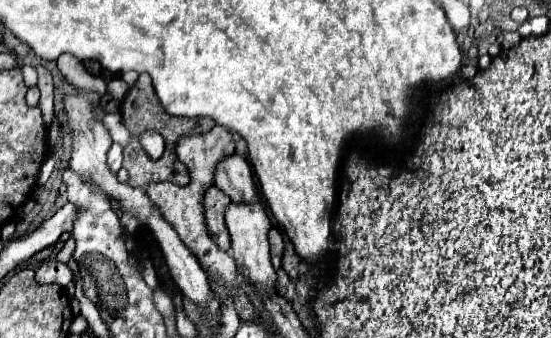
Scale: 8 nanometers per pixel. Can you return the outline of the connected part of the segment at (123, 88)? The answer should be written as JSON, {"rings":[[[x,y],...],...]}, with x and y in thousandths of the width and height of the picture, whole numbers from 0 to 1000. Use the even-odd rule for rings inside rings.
{"rings":[[[211,228],[211,234],[203,234],[200,246],[196,246],[196,275],[207,287],[207,293],[225,293],[225,281],[232,275],[232,251],[218,234],[218,228]]]}

